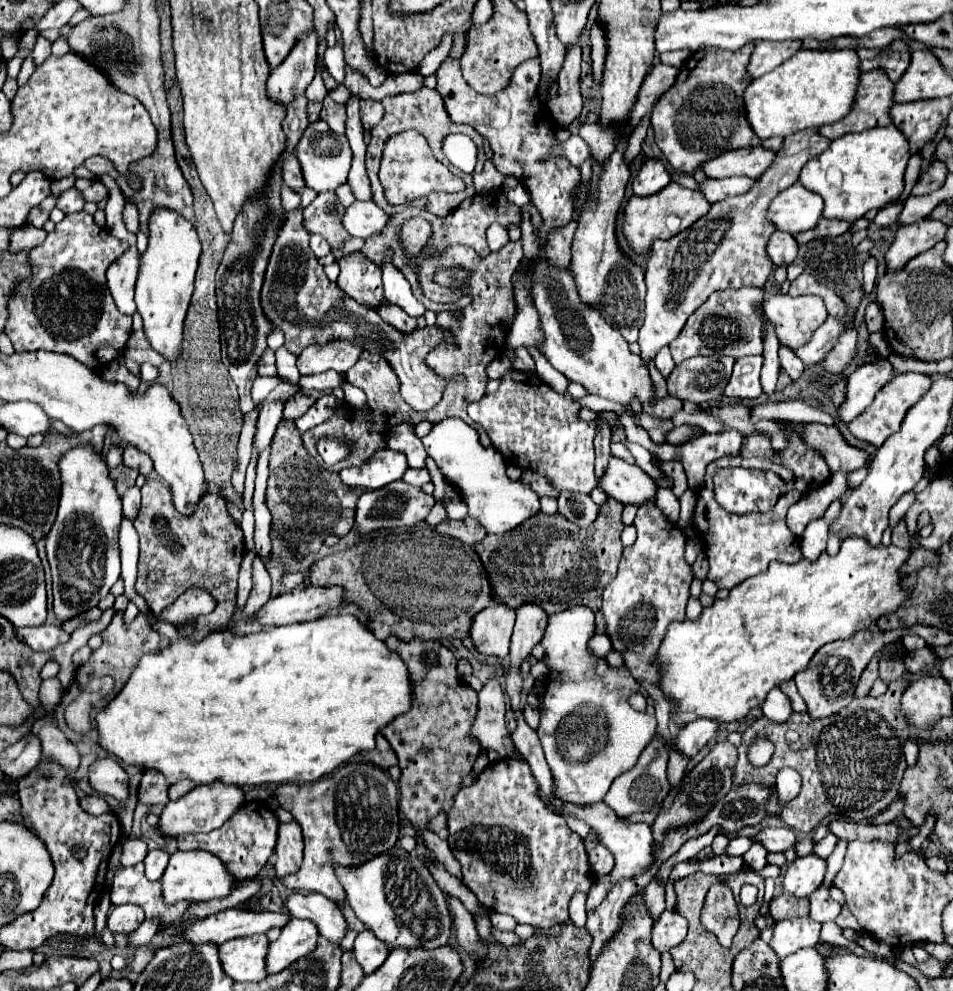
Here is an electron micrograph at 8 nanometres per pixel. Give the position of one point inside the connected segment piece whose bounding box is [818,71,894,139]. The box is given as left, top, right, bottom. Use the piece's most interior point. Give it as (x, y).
(874, 94)

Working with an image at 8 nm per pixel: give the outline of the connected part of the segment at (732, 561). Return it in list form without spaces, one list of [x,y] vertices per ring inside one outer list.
[[[708,471],[704,481],[706,485],[698,491],[696,507],[692,513],[692,523],[694,527],[706,535],[706,546],[704,551],[710,571],[707,579],[714,581],[718,589],[732,589],[738,583],[746,581],[748,577],[754,577],[762,571],[768,569],[770,561],[782,561],[782,563],[798,563],[802,559],[798,539],[790,535],[790,529],[786,527],[786,511],[792,503],[796,503],[802,497],[800,491],[792,489],[788,491],[770,511],[766,513],[746,513],[746,515],[736,515],[736,513],[726,513],[718,503],[714,503],[712,495],[712,473]]]

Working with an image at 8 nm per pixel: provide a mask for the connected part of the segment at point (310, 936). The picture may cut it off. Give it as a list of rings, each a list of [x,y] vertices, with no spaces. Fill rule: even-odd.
[[[290,919],[276,941],[270,943],[266,953],[266,973],[274,975],[286,969],[296,959],[314,951],[314,943],[318,941],[318,929],[314,923],[304,919]]]

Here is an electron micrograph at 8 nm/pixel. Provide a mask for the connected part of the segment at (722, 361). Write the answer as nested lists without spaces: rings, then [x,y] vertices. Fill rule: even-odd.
[[[692,357],[686,363],[678,365],[668,381],[668,393],[690,401],[690,403],[706,403],[714,397],[722,395],[722,387],[726,387],[730,379],[730,371],[734,365],[734,357]]]

